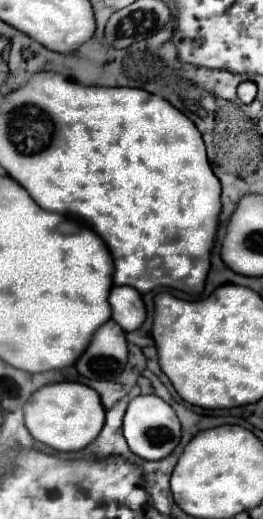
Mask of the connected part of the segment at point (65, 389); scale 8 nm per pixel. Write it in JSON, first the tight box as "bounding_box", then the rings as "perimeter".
{"bounding_box":[24,382,106,452],"perimeter":[[[60,382],[42,386],[38,392],[34,392],[24,406],[24,418],[26,428],[38,442],[48,444],[60,452],[76,452],[96,440],[104,426],[106,410],[98,392],[90,386],[84,386],[80,382]]]}

